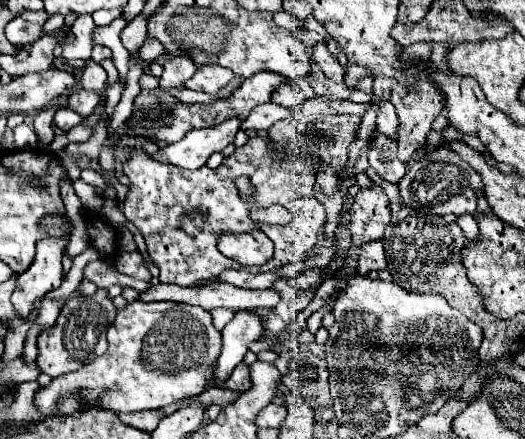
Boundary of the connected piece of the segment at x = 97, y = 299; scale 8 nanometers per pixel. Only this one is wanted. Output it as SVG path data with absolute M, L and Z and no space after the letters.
M99 288L93 296L69 300L67 306L61 310L57 322L39 336L39 368L55 378L75 372L83 368L87 362L101 356L107 350L107 328L103 328L103 324L107 324L107 318L113 324L115 316L117 310L113 306L113 300L107 296L107 290L103 288Z

